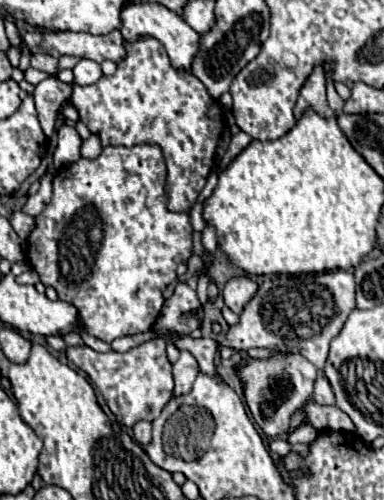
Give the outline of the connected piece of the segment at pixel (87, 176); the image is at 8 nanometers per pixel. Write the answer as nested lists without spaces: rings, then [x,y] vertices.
[[[134,145],[134,147],[106,147],[100,157],[96,159],[78,159],[66,169],[60,169],[54,175],[54,191],[52,201],[44,207],[44,211],[36,217],[36,227],[28,235],[28,261],[40,275],[40,281],[44,285],[52,285],[58,291],[58,299],[70,301],[78,307],[80,321],[84,323],[86,331],[106,343],[112,343],[116,337],[122,335],[136,335],[154,325],[154,319],[158,319],[158,311],[164,305],[164,289],[176,279],[176,267],[184,263],[192,255],[192,225],[190,215],[184,211],[170,211],[166,207],[166,165],[162,151],[152,145]]]

